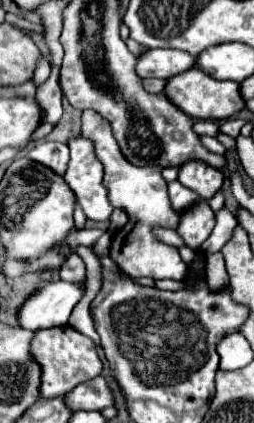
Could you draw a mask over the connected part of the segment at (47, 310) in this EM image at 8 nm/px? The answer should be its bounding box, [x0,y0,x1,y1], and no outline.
[17,282,81,330]

